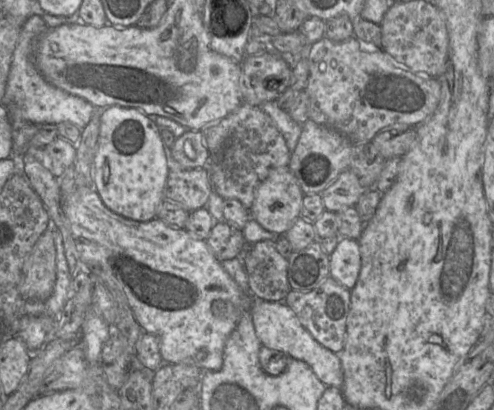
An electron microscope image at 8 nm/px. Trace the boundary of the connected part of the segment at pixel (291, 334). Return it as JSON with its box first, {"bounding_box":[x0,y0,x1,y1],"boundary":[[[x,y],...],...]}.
{"bounding_box":[250,298,343,389],"boundary":[[[252,298],[250,313],[256,335],[263,346],[281,351],[287,356],[305,362],[323,384],[327,387],[341,389],[343,369],[340,356],[316,341],[286,303]]]}

